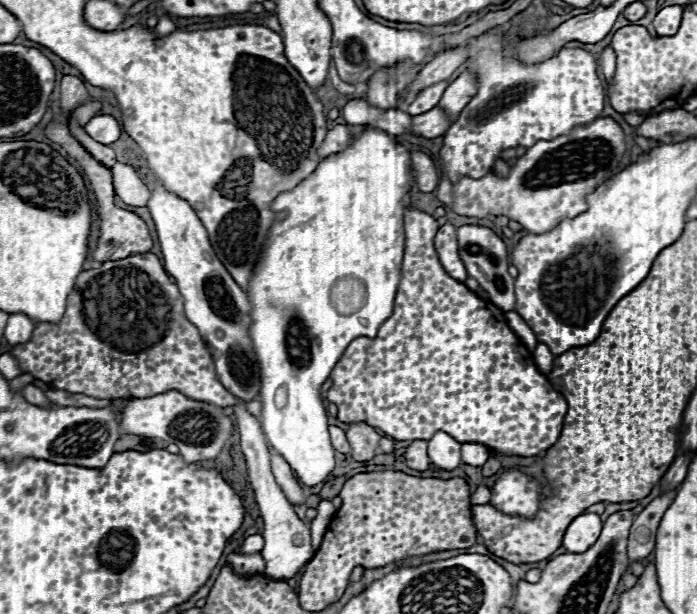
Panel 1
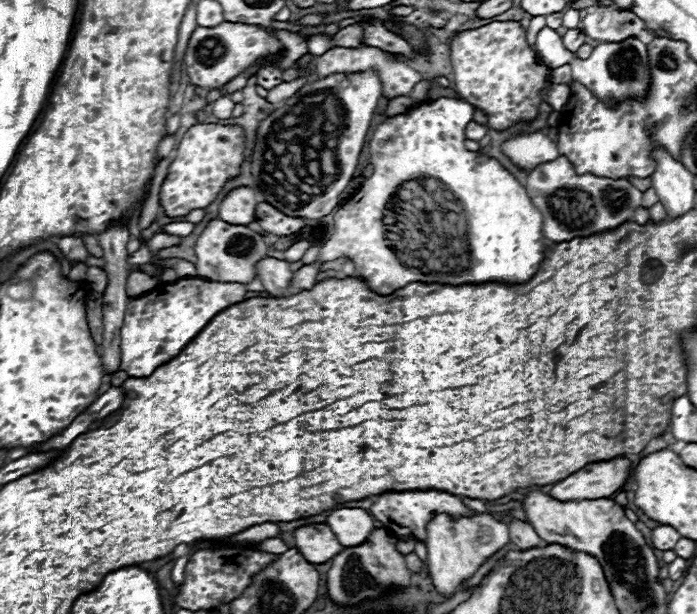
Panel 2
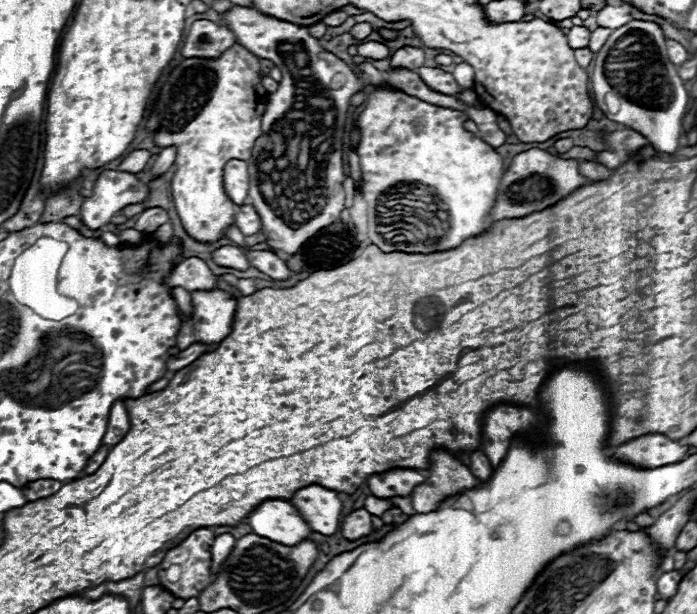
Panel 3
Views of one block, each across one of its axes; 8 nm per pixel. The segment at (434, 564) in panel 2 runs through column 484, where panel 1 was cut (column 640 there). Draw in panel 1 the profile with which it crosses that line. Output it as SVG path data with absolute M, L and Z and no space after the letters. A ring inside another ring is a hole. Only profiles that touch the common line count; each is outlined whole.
M676 490L668 492L664 496L654 498L634 518L634 524L630 528L630 538L628 538L628 558L630 558L630 562L642 560L642 558L646 558L654 550L654 540L656 540L658 524L660 524L664 512L668 510L668 506L672 504L674 496L676 496Z

